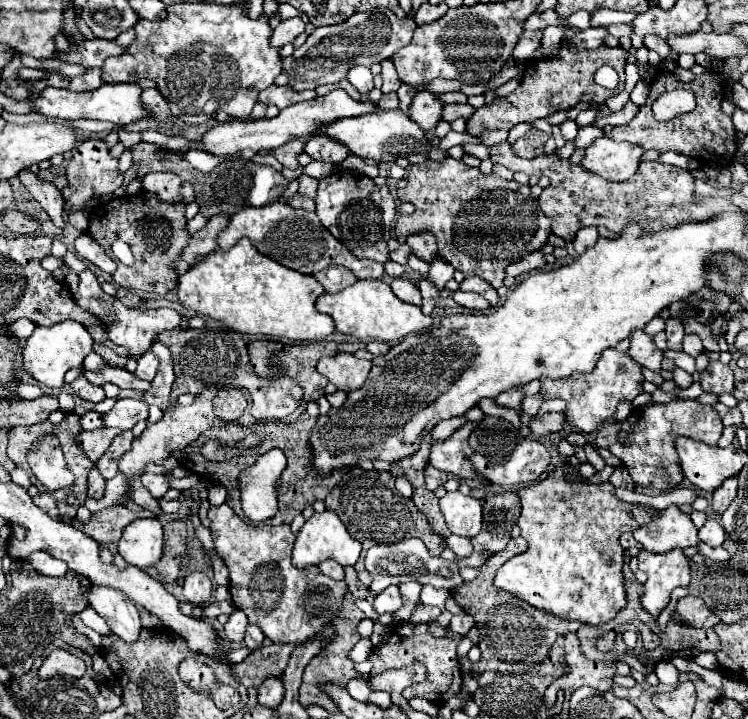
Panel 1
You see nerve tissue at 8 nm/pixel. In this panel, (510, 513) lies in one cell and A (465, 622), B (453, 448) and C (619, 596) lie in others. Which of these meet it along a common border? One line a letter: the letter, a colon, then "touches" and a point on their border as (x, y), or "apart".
A: apart
B: apart
C: touches (520, 508)

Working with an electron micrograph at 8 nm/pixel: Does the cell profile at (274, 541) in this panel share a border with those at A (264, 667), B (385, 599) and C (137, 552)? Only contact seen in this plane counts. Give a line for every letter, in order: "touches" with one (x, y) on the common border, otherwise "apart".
A: touches (286, 643)
B: apart
C: apart

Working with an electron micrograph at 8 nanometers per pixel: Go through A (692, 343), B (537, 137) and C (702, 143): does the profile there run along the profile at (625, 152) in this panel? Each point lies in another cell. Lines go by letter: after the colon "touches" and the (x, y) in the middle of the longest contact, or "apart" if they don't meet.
A: apart
B: apart
C: touches (628, 141)

